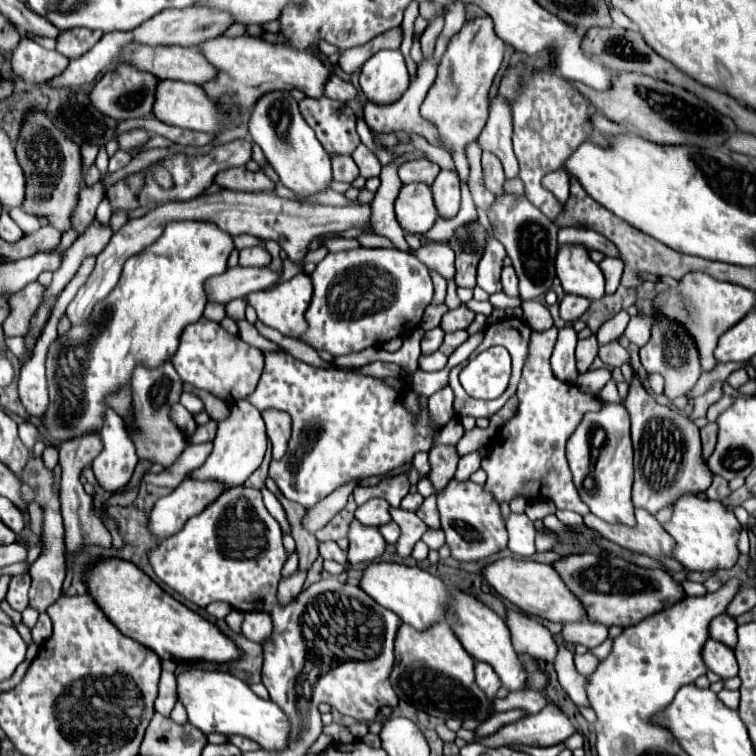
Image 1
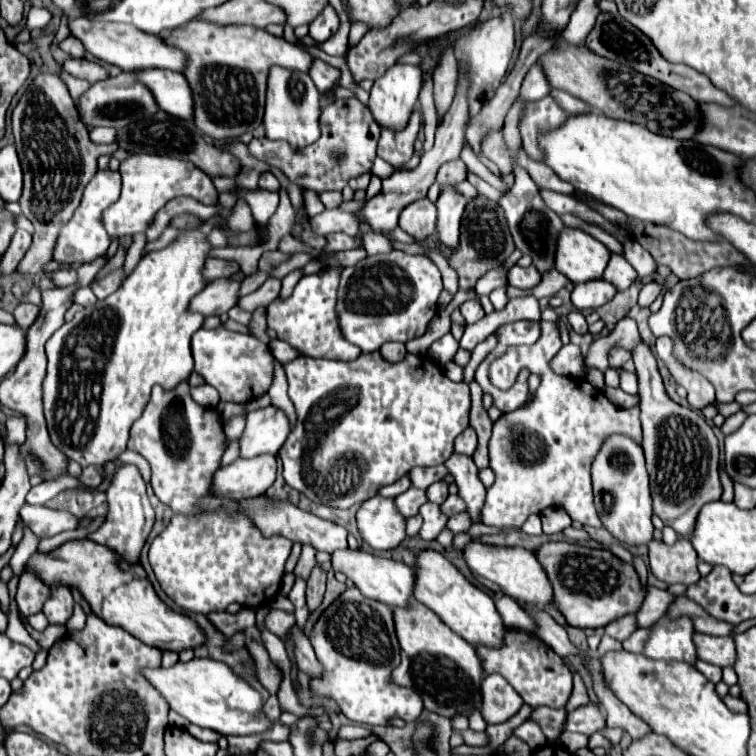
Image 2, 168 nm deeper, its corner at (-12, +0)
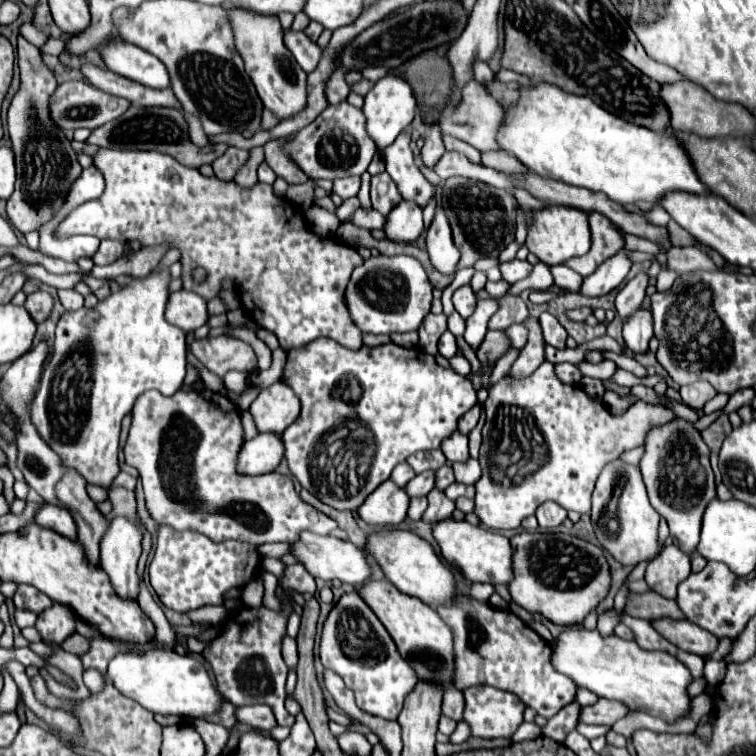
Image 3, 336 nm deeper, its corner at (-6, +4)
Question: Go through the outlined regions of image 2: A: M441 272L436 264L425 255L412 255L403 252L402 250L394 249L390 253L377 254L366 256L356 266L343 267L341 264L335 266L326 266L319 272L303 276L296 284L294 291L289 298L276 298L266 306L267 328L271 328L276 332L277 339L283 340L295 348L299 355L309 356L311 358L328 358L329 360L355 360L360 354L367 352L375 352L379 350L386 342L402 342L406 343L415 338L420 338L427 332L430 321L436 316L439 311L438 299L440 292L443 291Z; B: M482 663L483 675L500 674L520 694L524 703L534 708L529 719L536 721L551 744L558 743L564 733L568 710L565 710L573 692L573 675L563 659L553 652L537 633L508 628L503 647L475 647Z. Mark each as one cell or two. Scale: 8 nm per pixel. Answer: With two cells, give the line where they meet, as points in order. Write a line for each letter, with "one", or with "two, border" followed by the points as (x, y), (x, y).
A: two, border (344, 267), (340, 272), (336, 290), (336, 318), (340, 333), (363, 352)
B: two, border (534, 709), (541, 706), (564, 709)

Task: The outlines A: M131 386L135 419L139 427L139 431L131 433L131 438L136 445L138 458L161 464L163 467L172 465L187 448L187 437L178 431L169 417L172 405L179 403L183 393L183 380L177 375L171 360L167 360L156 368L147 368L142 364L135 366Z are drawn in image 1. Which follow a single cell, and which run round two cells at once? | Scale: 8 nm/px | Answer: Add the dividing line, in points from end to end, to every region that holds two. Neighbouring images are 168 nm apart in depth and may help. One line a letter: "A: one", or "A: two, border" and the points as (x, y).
A: one

